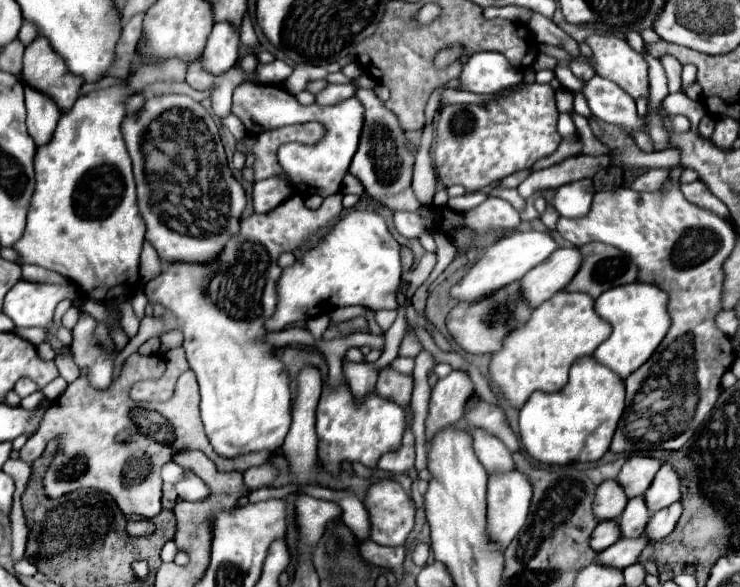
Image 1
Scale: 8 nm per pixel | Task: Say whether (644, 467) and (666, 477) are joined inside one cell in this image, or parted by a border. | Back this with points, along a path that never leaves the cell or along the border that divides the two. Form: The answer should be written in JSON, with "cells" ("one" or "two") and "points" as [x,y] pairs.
{"cells":"two","points":[[644,496],[645,492],[649,489],[651,482],[653,482],[655,474],[657,474],[662,465]]}

